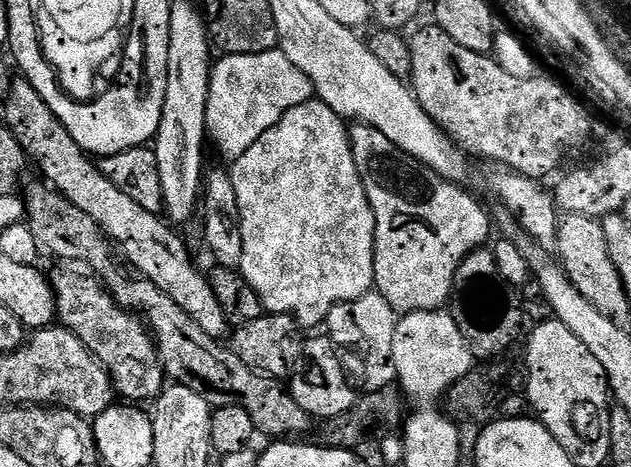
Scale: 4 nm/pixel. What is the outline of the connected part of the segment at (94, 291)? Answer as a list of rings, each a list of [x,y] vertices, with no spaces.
[[[59,275],[53,279],[58,322],[68,327],[97,357],[111,376],[116,392],[127,398],[124,400],[155,401],[164,391],[165,376],[150,330],[138,314],[120,307],[114,294],[98,278],[87,275]]]

